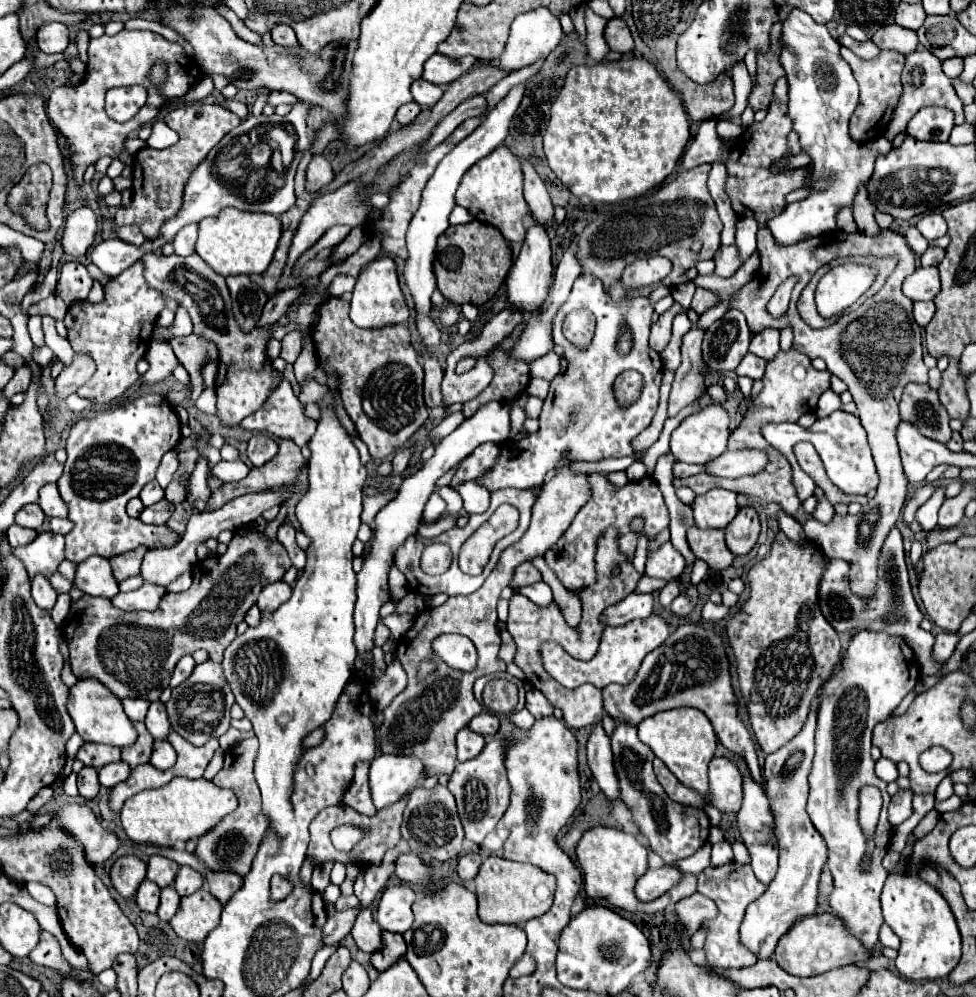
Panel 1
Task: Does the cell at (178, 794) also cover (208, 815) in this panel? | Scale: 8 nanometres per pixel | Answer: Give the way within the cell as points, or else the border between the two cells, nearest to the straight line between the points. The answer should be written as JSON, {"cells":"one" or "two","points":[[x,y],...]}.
{"cells":"one","points":[[193,806]]}

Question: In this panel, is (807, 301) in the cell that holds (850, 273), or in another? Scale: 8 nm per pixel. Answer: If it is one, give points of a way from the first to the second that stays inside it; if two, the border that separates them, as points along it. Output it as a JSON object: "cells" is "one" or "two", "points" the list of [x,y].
{"cells":"two","points":[[837,318],[833,316],[830,319],[825,319],[819,314],[815,302],[815,292],[821,278],[831,268],[840,266],[845,261]]}

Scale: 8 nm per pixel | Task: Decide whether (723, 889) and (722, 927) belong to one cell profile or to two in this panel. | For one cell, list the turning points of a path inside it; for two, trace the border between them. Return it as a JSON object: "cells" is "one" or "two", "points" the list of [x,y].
{"cells":"one","points":[[732,908],[727,926]]}

